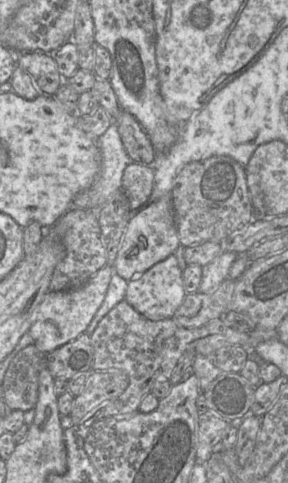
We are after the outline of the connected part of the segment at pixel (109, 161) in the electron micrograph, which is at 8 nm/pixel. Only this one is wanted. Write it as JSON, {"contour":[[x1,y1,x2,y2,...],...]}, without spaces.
{"contour":[[115,121,96,143,101,153,99,174,88,189,74,197,69,209,99,210,114,192,122,190,123,173,131,159,125,150]]}

